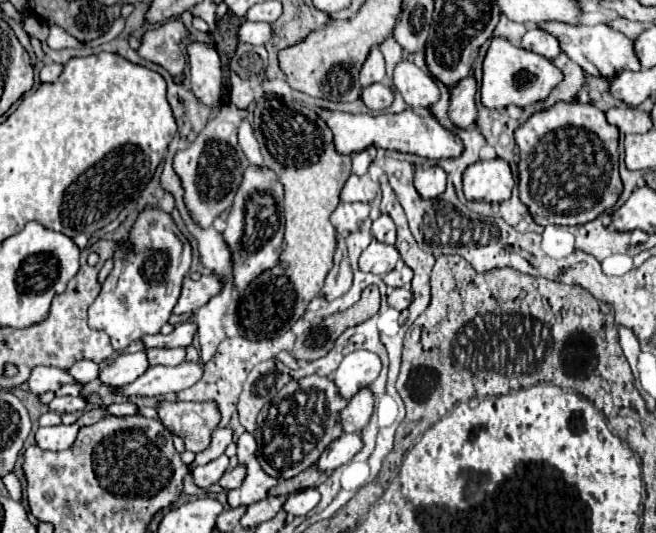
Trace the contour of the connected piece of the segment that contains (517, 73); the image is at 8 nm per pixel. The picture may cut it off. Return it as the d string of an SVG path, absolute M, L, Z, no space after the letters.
M491 39L491 47L483 61L483 83L481 83L481 103L489 109L505 109L507 105L527 107L537 101L545 101L549 93L563 81L563 73L553 65L553 61L511 45L507 39Z

